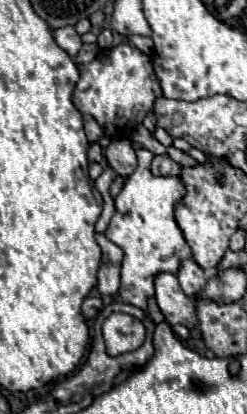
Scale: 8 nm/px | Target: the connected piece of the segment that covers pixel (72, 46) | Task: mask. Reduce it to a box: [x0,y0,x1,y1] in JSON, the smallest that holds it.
[54,26,82,58]

